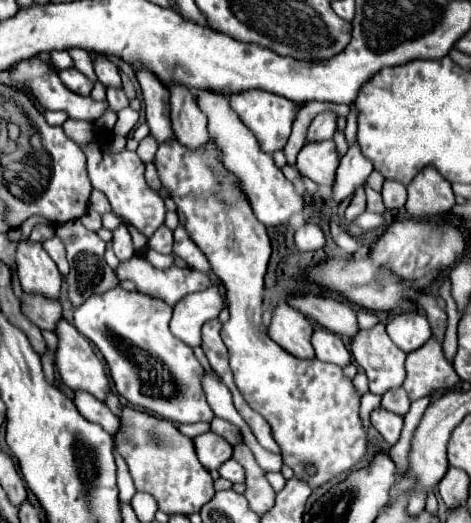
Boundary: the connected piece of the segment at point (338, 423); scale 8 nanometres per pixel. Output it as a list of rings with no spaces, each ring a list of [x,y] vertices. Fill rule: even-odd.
[[[169,141],[159,145],[155,165],[161,177],[163,187],[169,189],[171,199],[177,203],[177,209],[187,217],[185,229],[189,231],[189,237],[197,243],[197,247],[205,253],[205,257],[211,263],[213,273],[223,281],[227,289],[227,307],[231,313],[231,319],[223,325],[223,341],[229,349],[231,359],[231,371],[235,375],[235,385],[249,403],[251,409],[261,413],[265,421],[271,427],[273,439],[281,447],[283,463],[289,465],[297,479],[305,481],[311,489],[317,489],[337,475],[353,471],[367,451],[367,433],[363,429],[363,421],[359,417],[359,401],[361,395],[357,393],[353,381],[343,375],[341,367],[333,363],[321,363],[317,359],[297,359],[285,349],[281,349],[273,339],[269,339],[263,323],[261,323],[261,301],[263,301],[263,277],[267,271],[267,261],[271,255],[271,243],[265,231],[265,225],[261,225],[249,203],[247,197],[241,193],[239,185],[235,183],[235,177],[227,173],[219,161],[217,147],[209,141],[205,149],[201,151],[189,151],[187,147],[179,145],[179,141]],[[311,465],[315,469],[313,475],[305,471],[305,467]]]

